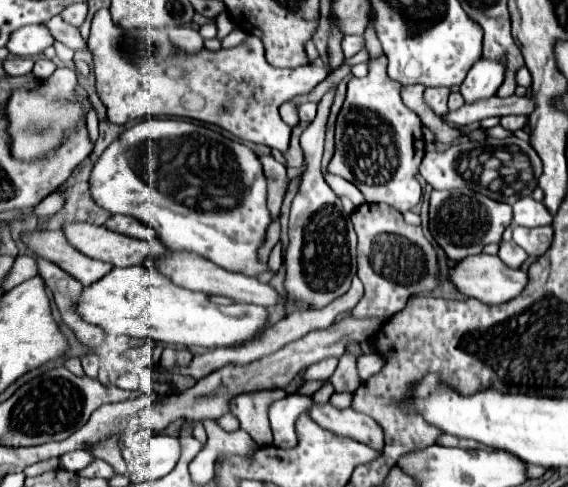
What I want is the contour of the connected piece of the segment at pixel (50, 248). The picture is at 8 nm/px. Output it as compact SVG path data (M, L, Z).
M35 230L31 234L25 234L23 240L27 242L29 250L33 250L37 256L55 262L59 268L77 278L83 286L95 284L97 280L107 276L109 270L113 270L111 264L89 258L81 254L77 248L73 248L69 240L63 236L63 230Z

